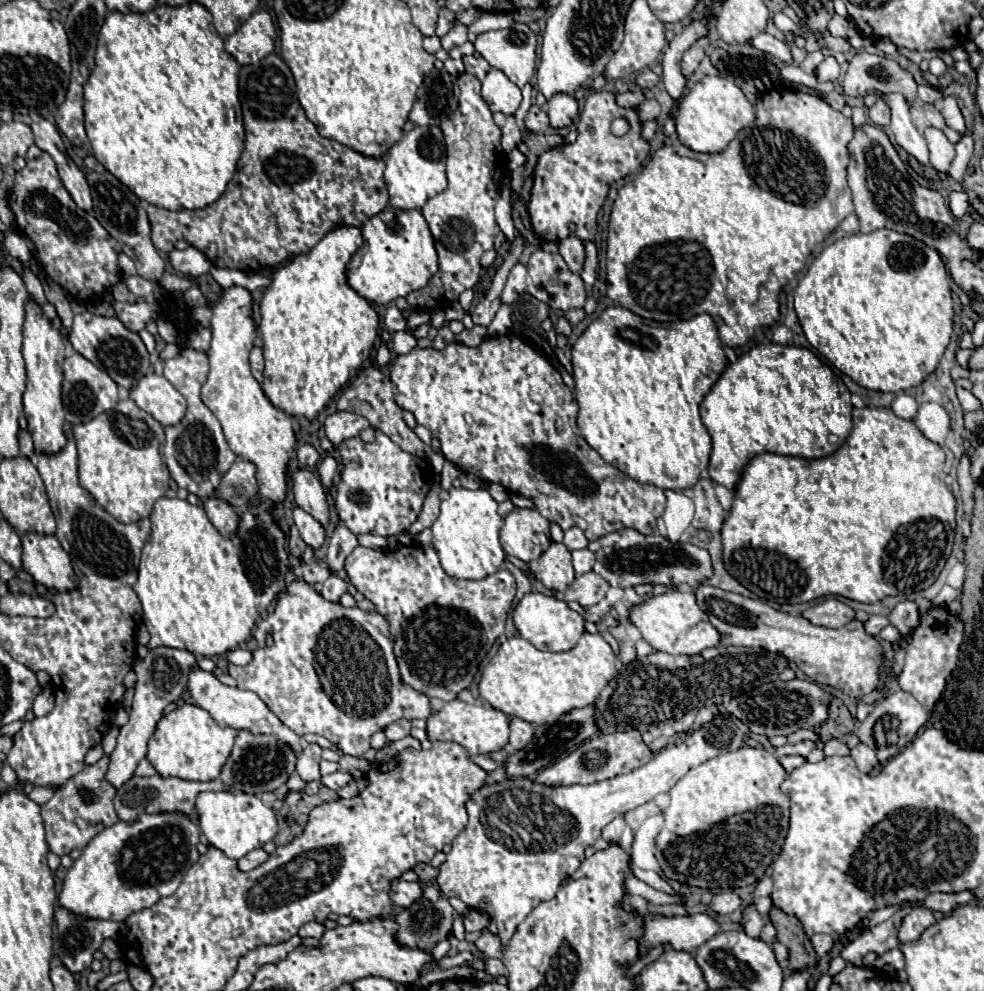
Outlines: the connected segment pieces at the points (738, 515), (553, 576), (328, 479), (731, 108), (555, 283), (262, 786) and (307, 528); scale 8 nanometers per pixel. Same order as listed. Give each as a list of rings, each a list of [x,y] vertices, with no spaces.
[[[854,408],[852,410],[852,420],[854,428],[846,442],[830,456],[818,458],[818,460],[806,460],[806,458],[794,458],[794,456],[780,456],[772,452],[762,452],[756,454],[742,470],[742,476],[734,488],[734,500],[732,508],[722,524],[722,560],[732,578],[736,578],[744,588],[754,592],[758,598],[768,600],[768,602],[778,602],[778,604],[800,604],[800,602],[810,602],[814,598],[822,596],[844,596],[850,600],[874,604],[882,600],[884,596],[900,596],[910,594],[910,592],[920,592],[928,588],[940,574],[940,570],[946,564],[946,558],[950,556],[952,542],[954,542],[954,526],[956,526],[957,501],[954,494],[946,488],[944,484],[944,450],[930,442],[916,426],[912,420],[902,420],[898,418],[890,408]]]
[[[552,542],[550,548],[538,558],[534,574],[546,588],[564,592],[574,582],[572,556],[568,548],[564,544]]]
[[[326,456],[320,464],[318,464],[318,472],[320,472],[320,482],[324,486],[324,492],[330,494],[332,488],[332,478],[336,474],[336,460],[332,456]]]
[[[704,76],[680,100],[674,122],[678,138],[684,146],[692,148],[694,152],[722,152],[738,130],[754,122],[754,106],[746,100],[744,92],[734,84],[734,80],[724,76]]]
[[[538,248],[528,262],[528,292],[562,312],[582,308],[586,300],[582,278],[566,268],[560,254],[550,254],[542,248]]]
[[[238,732],[234,748],[220,772],[220,780],[230,788],[260,796],[264,792],[282,788],[288,776],[294,774],[294,768],[296,768],[294,752],[290,752],[290,748],[286,748],[284,744],[278,744],[274,736],[254,736],[250,732]]]
[[[296,508],[294,510],[294,522],[296,522],[296,528],[302,536],[302,540],[312,546],[314,550],[320,550],[324,540],[326,540],[326,532],[324,528],[318,524],[318,520],[314,520],[308,512],[304,512],[302,508]]]

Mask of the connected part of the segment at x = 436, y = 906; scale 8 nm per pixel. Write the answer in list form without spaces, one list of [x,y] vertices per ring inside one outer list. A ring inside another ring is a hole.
[[[440,896],[438,902],[422,898],[410,908],[404,908],[394,920],[398,922],[394,938],[400,946],[430,952],[440,940],[450,936],[452,906],[444,896]]]

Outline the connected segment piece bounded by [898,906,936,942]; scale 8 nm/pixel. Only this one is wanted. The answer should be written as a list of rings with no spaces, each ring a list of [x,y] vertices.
[[[912,908],[910,914],[904,916],[900,932],[898,932],[898,940],[906,942],[906,940],[916,940],[930,924],[934,924],[934,914],[928,908]]]

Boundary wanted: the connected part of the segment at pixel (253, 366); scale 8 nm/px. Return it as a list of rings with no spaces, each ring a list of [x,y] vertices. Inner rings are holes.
[[[258,346],[252,348],[250,352],[250,370],[252,370],[252,376],[262,382],[262,372],[264,372],[264,358],[262,358],[262,350]]]

